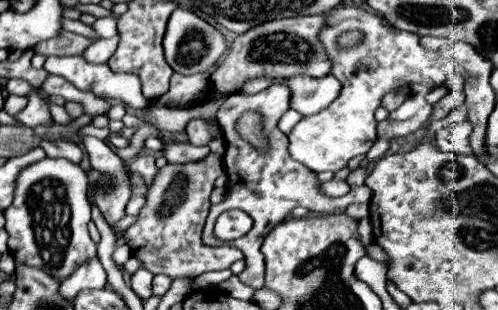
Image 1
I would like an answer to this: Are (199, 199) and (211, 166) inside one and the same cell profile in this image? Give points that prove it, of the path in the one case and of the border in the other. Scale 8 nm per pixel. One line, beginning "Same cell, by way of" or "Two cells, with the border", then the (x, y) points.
Same cell, by way of (201, 197)

